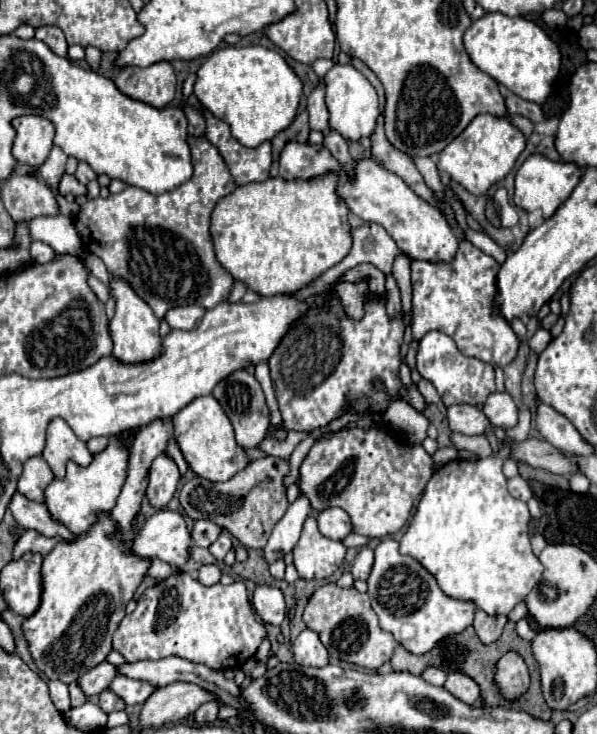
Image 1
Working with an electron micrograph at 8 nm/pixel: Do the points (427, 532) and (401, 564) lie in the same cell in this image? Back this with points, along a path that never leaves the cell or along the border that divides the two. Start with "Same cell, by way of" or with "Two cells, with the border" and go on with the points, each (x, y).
Two cells, with the border (400, 542), (399, 551), (403, 555), (410, 555), (413, 559), (419, 561), (435, 577), (443, 593), (453, 597), (453, 599), (473, 603)

